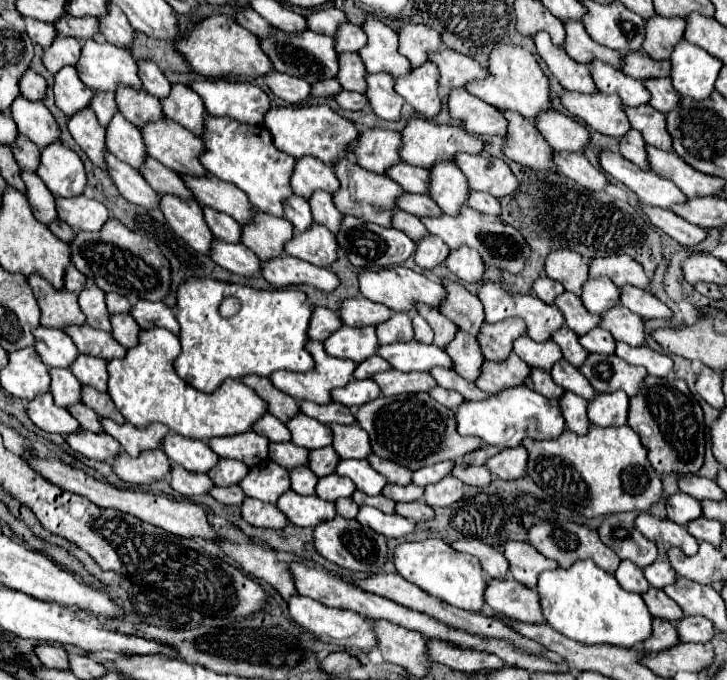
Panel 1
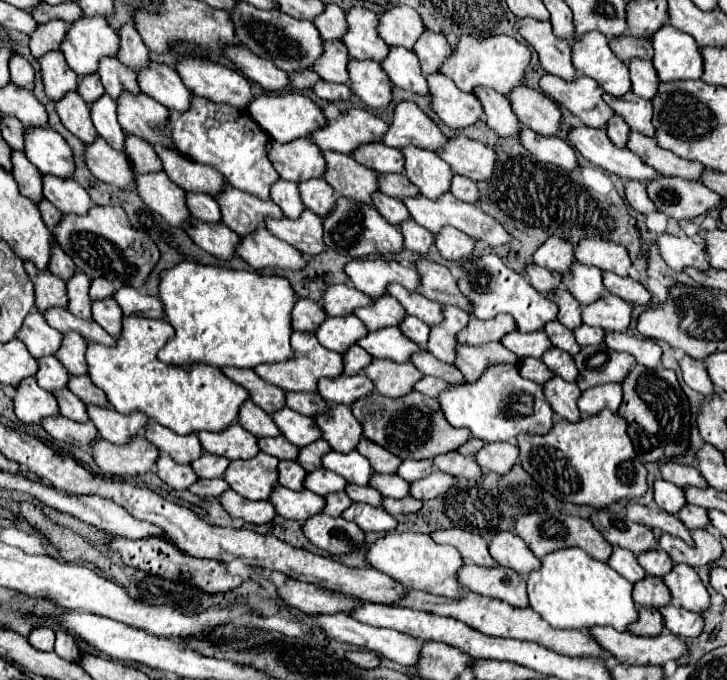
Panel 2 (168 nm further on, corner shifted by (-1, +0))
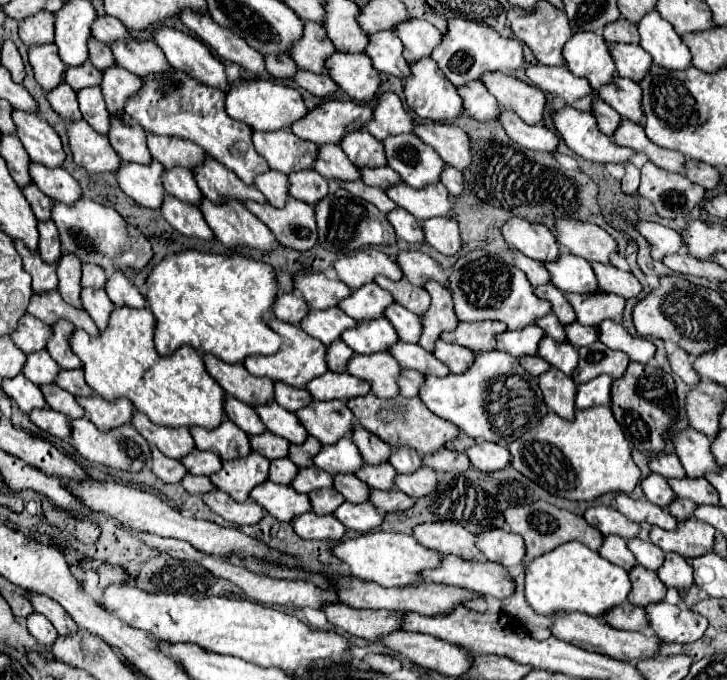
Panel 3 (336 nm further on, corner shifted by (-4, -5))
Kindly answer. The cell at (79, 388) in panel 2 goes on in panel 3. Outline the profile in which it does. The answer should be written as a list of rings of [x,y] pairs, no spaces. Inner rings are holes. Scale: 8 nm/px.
[[[82,368],[78,370],[60,370],[56,384],[60,388],[64,388],[66,392],[70,392],[72,396],[92,396],[92,388],[86,384],[84,376],[82,376]]]

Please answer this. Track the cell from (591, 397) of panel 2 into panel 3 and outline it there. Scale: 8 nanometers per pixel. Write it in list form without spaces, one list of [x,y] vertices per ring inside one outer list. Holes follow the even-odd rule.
[[[598,376],[578,386],[576,408],[584,410],[584,408],[594,408],[594,406],[610,406],[610,388],[612,388],[610,376]]]

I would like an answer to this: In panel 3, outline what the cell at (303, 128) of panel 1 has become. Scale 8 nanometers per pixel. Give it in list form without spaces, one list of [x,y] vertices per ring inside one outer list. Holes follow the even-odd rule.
[[[242,80],[240,84],[230,84],[230,92],[226,94],[226,112],[232,118],[248,124],[252,130],[278,132],[302,120],[308,114],[308,108],[302,100],[302,94],[294,88],[270,80]]]

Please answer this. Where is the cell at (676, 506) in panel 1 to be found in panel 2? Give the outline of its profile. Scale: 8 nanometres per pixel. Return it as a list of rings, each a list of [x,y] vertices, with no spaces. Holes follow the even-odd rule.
[[[657,479],[653,491],[655,491],[655,503],[667,513],[677,513],[685,505],[683,491],[673,483],[667,483],[665,479]]]

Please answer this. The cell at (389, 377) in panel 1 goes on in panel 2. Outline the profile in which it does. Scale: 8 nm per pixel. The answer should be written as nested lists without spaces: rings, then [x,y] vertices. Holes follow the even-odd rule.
[[[373,359],[367,367],[363,367],[363,373],[385,397],[407,395],[423,377],[423,373],[413,363],[395,363],[391,359]]]

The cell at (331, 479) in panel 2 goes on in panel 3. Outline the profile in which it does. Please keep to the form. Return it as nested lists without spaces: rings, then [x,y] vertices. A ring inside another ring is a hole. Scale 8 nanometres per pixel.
[[[304,468],[298,472],[298,476],[292,482],[296,492],[302,494],[310,494],[314,490],[322,490],[322,488],[332,488],[334,486],[334,478],[328,472],[322,472],[320,468]]]

